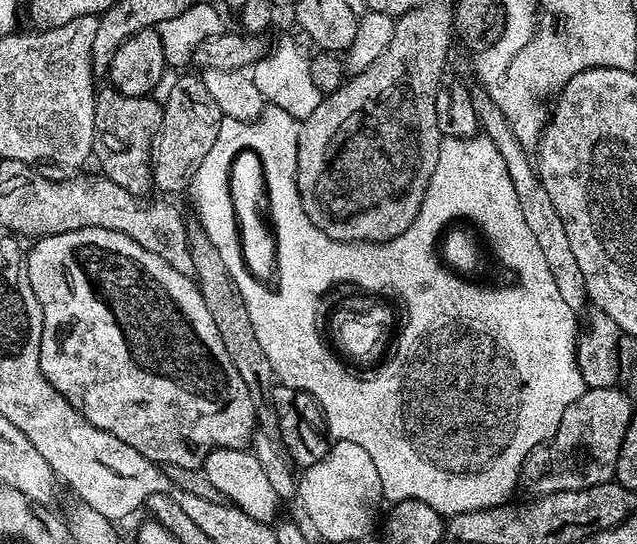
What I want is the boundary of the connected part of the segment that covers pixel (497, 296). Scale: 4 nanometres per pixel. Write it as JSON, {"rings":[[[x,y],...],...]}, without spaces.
{"rings":[[[476,136],[474,138],[444,137],[439,144],[439,154],[442,157],[442,162],[439,162],[438,173],[435,174],[435,179],[433,183],[431,183],[430,193],[427,194],[426,206],[423,206],[423,214],[419,214],[419,222],[415,222],[415,230],[407,230],[407,234],[403,234],[403,238],[399,238],[399,242],[391,242],[391,246],[378,246],[376,249],[370,248],[352,252],[346,242],[340,242],[337,246],[327,246],[327,250],[335,250],[335,258],[343,258],[346,254],[355,253],[357,256],[362,256],[366,262],[373,262],[373,284],[375,286],[387,286],[391,290],[399,290],[399,294],[403,294],[403,298],[407,298],[407,306],[411,306],[411,326],[407,326],[407,334],[403,334],[403,346],[399,346],[399,354],[395,354],[395,362],[391,362],[391,366],[387,366],[387,370],[384,370],[383,374],[379,374],[379,378],[371,378],[371,382],[358,382],[354,372],[339,370],[339,365],[337,365],[333,359],[327,358],[327,354],[323,354],[323,349],[308,345],[306,347],[307,351],[296,360],[295,366],[287,366],[284,370],[280,369],[277,378],[282,385],[288,386],[290,390],[294,390],[300,395],[308,394],[309,397],[315,398],[316,404],[323,409],[324,420],[327,421],[327,426],[325,425],[326,433],[330,435],[332,439],[353,441],[353,443],[365,448],[366,452],[369,452],[369,457],[373,460],[374,467],[377,468],[377,473],[380,476],[384,499],[402,500],[404,498],[420,498],[422,502],[429,504],[429,508],[440,512],[489,510],[493,506],[502,506],[508,501],[506,498],[514,492],[515,485],[519,482],[519,473],[523,470],[523,461],[525,461],[543,441],[544,445],[548,440],[555,437],[557,428],[561,424],[561,416],[565,416],[565,408],[569,408],[569,404],[573,404],[573,400],[577,400],[583,394],[585,389],[583,377],[581,376],[579,365],[575,359],[575,344],[577,341],[577,322],[575,326],[575,318],[577,318],[577,314],[576,311],[569,308],[569,304],[565,304],[565,299],[562,298],[561,292],[557,292],[557,284],[553,280],[553,276],[549,273],[549,264],[545,264],[545,256],[541,256],[541,248],[537,245],[537,239],[533,237],[533,232],[529,232],[529,224],[525,224],[525,216],[521,216],[521,204],[517,200],[517,192],[513,188],[513,180],[509,180],[509,172],[505,168],[505,160],[501,160],[497,148],[491,143],[491,139],[486,136]]]}

